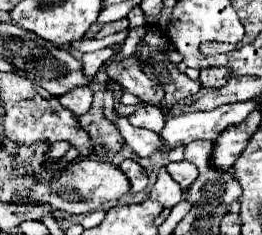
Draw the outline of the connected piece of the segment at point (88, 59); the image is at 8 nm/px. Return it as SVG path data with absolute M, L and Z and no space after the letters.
M106 47L106 49L102 49L102 51L96 51L96 53L84 53L84 57L82 57L82 65L84 65L84 71L90 75L96 75L98 73L98 69L108 61L112 57L112 49L110 47Z

